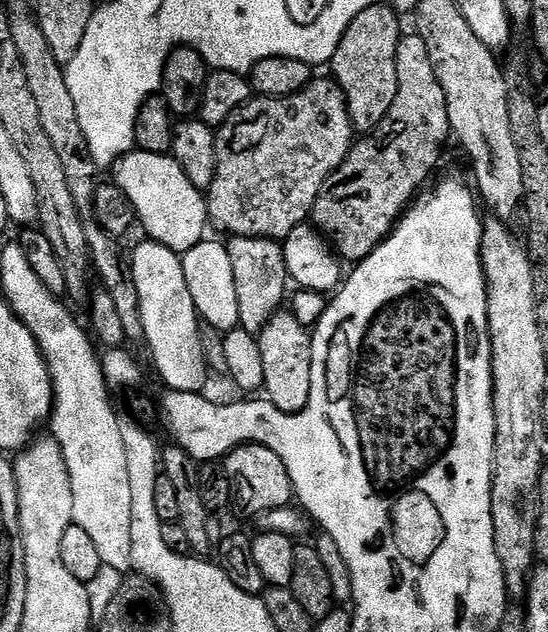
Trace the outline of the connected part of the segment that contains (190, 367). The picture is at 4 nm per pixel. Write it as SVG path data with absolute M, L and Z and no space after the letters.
M144 239L134 253L131 252L130 262L145 331L144 341L148 343L161 379L169 390L202 393L208 383L206 355L200 335L202 325L184 278L181 256L164 244Z

